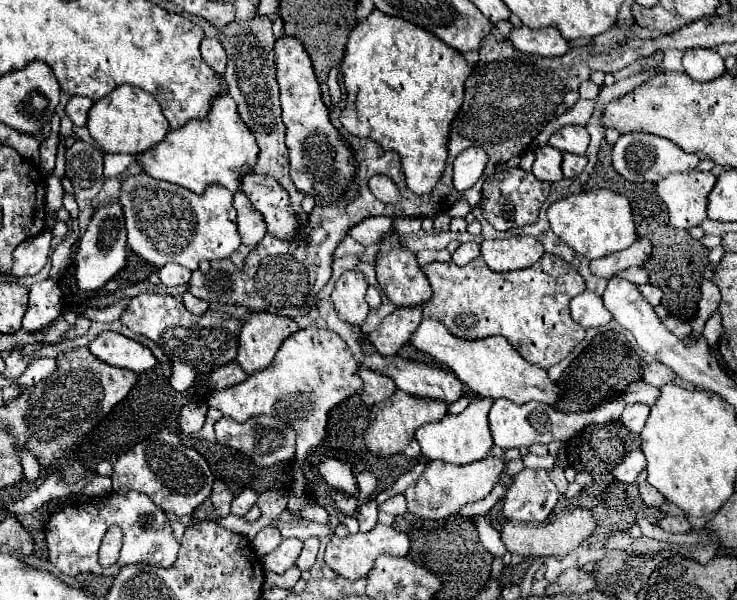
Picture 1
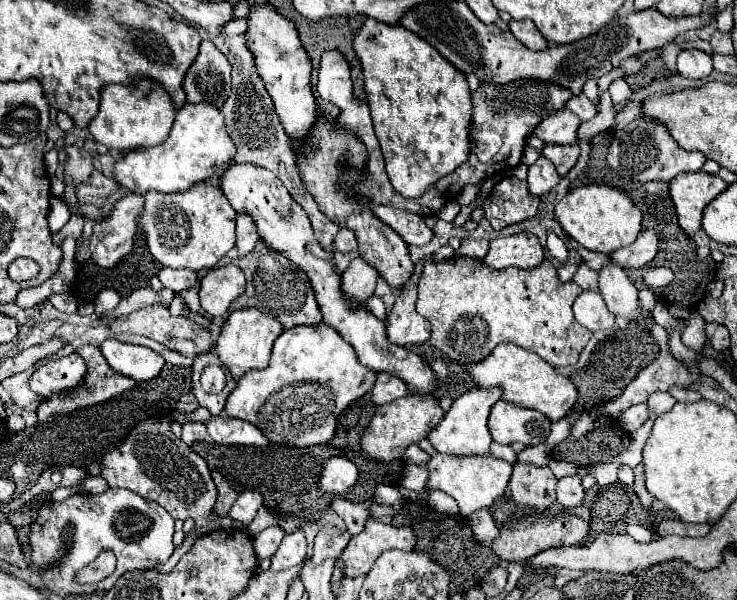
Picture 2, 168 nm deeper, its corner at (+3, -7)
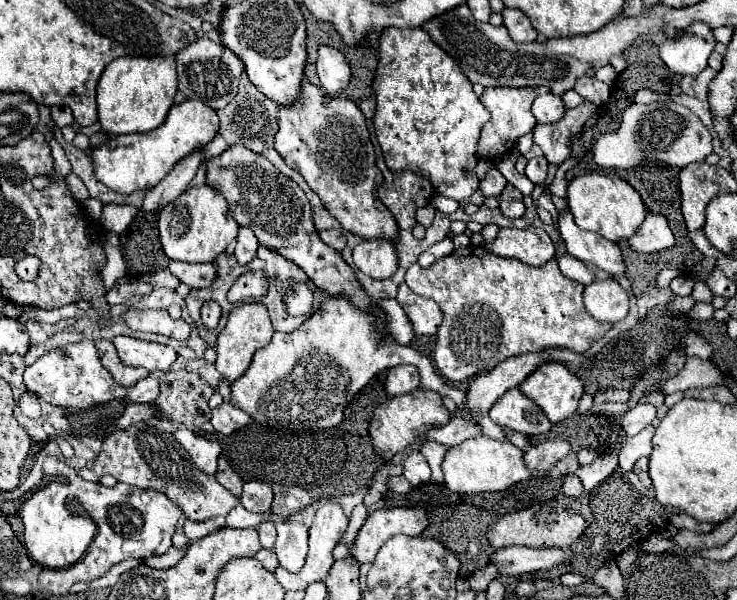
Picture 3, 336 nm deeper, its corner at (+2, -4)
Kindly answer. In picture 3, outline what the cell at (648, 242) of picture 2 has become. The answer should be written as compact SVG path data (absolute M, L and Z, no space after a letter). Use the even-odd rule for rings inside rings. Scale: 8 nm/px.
M648 214L628 244L634 252L652 254L670 248L674 244L674 234L662 214Z

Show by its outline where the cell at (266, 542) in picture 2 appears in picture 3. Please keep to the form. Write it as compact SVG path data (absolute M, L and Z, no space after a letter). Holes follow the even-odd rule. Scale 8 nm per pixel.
M262 522L258 526L258 536L260 536L260 546L262 548L272 548L276 542L276 528L272 522Z

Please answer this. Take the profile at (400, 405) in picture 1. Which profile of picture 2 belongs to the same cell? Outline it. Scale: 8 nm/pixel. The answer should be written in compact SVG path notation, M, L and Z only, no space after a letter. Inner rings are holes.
M407 393L405 397L399 397L387 405L381 405L371 423L367 425L367 429L363 431L361 437L361 449L377 459L377 461L393 461L393 459L401 459L405 455L405 449L411 443L419 443L421 439L425 439L443 419L443 409L439 407L439 401L433 395L419 395L419 393Z

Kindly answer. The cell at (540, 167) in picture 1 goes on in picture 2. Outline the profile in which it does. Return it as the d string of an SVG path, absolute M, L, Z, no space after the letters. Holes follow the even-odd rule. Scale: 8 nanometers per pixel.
M541 155L541 157L529 167L529 177L527 177L529 193L535 195L535 197L541 197L541 195L549 193L557 183L559 183L557 171L553 169L551 161Z

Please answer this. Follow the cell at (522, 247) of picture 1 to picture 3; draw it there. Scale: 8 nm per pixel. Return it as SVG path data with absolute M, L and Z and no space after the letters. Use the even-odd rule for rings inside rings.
M502 228L496 240L486 246L496 256L516 258L528 266L542 266L556 256L554 242L542 228Z

